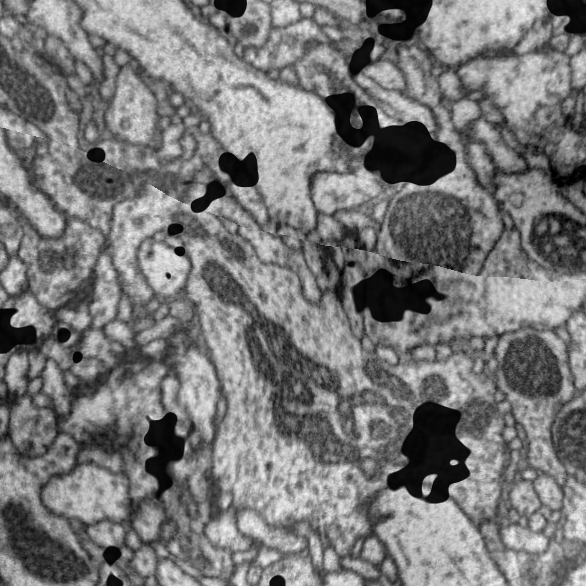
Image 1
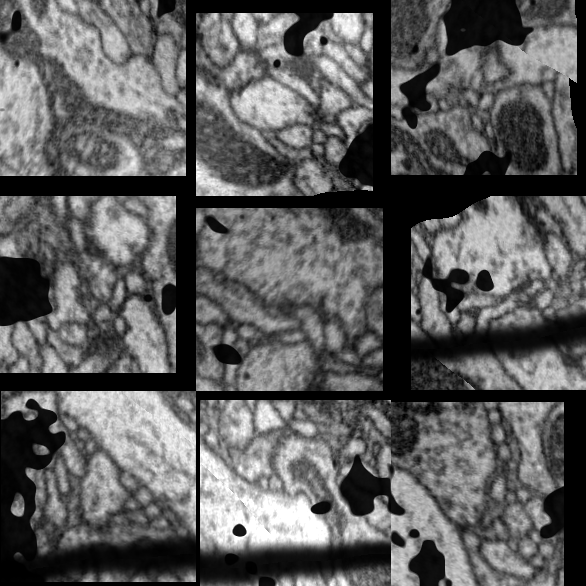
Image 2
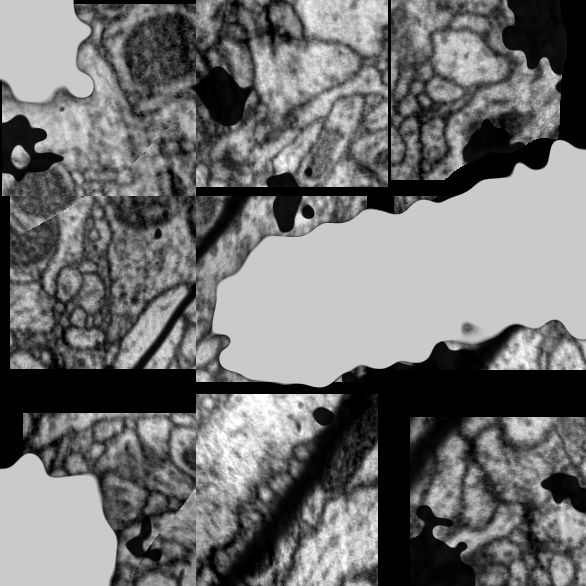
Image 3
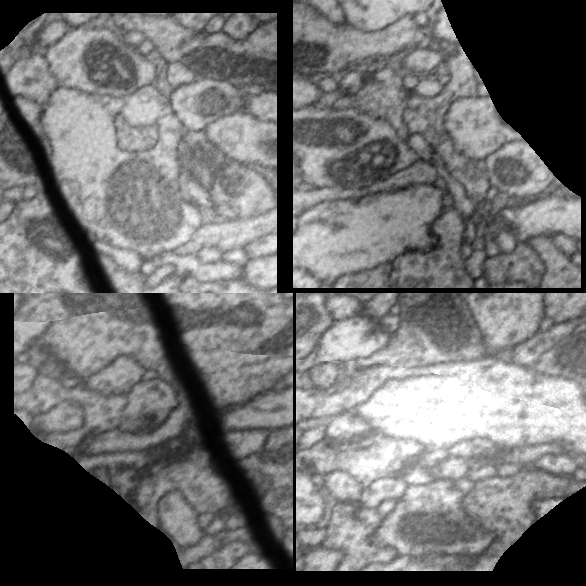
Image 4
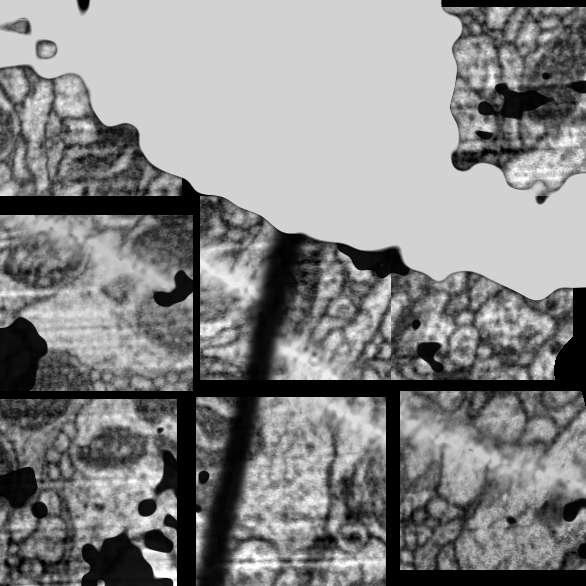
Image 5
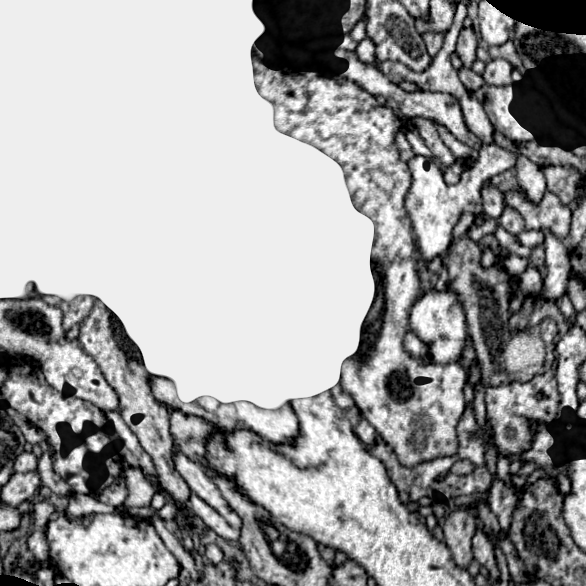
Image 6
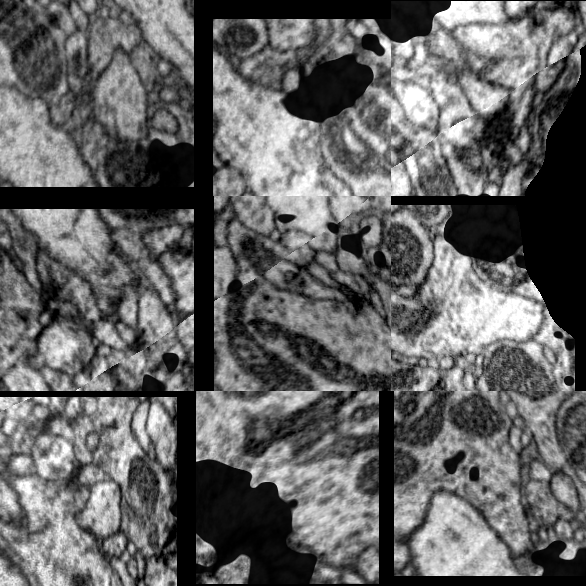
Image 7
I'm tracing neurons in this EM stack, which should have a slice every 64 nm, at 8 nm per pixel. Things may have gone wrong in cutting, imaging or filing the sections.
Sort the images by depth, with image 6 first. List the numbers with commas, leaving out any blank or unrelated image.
6, 2, 1, 3, 7, 5, 4

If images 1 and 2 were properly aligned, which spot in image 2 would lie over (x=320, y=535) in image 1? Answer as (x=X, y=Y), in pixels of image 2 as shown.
(x=328, y=326)

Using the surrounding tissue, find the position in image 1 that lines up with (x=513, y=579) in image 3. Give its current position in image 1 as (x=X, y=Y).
(x=70, y=376)

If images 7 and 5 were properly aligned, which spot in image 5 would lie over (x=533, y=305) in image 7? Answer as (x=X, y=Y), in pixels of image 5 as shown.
(x=16, y=311)

